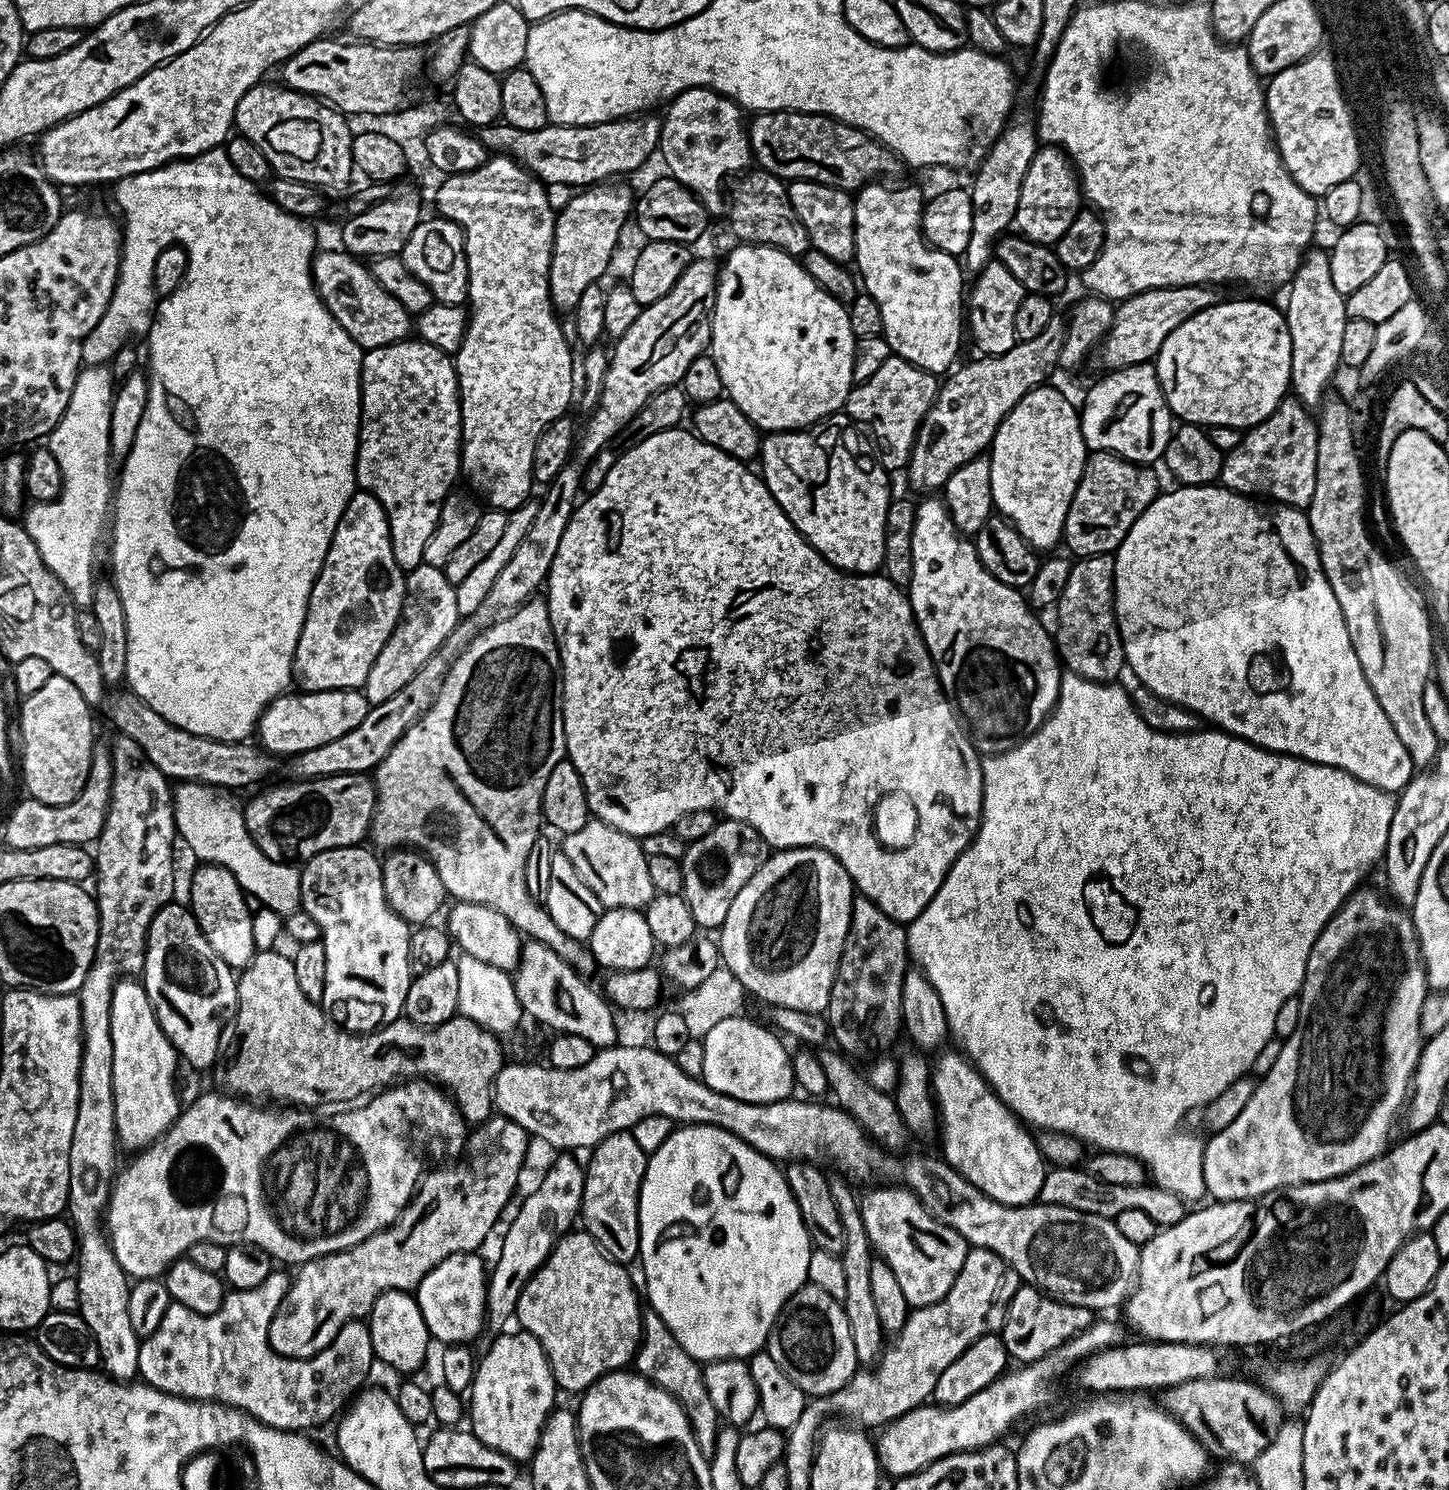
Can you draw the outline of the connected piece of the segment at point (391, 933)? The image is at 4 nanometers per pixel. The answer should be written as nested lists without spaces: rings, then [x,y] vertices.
[[[364,846],[326,850],[307,861],[300,874],[300,903],[303,911],[308,911],[309,918],[320,927],[318,936],[326,950],[323,1007],[333,1024],[357,1034],[375,1032],[401,1019],[414,975],[410,958],[413,929],[386,902],[382,860],[372,852],[367,852]]]

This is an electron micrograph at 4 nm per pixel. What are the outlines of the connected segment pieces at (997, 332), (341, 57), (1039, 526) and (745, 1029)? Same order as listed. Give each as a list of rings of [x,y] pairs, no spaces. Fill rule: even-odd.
[[[993,258],[988,261],[988,265],[975,275],[976,282],[971,283],[970,293],[966,302],[966,328],[972,331],[972,340],[976,343],[977,353],[985,356],[997,356],[1006,354],[1016,345],[1016,335],[1014,334],[1014,317],[1018,314],[1018,305],[1022,303],[1025,290],[1022,282],[1006,270],[1006,266],[999,260]]]
[[[321,38],[310,42],[304,48],[299,48],[297,52],[293,54],[288,60],[284,61],[282,67],[279,69],[279,79],[282,81],[283,87],[293,88],[296,92],[303,92],[306,96],[315,96],[317,100],[323,100],[332,105],[337,112],[343,112],[347,115],[359,114],[359,113],[371,113],[371,114],[390,114],[392,111],[398,111],[400,108],[405,107],[409,103],[408,99],[408,87],[415,82],[420,76],[421,72],[426,66],[426,56],[419,47],[405,46],[403,48],[391,48],[385,44],[369,44],[367,42],[351,42],[347,44],[344,40],[328,40],[332,38]]]
[[[1048,387],[1030,389],[1018,406],[1006,414],[990,445],[990,490],[995,511],[1009,520],[1025,542],[1037,550],[1061,543],[1066,514],[1070,510],[1070,502],[1084,473],[1084,464],[1088,461],[1090,451],[1082,438],[1077,405],[1072,405],[1058,389]]]
[[[741,1014],[725,1018],[711,1027],[710,1032],[703,1037],[704,1053],[706,1054],[703,1081],[714,1090],[726,1094],[730,1098],[738,1098],[742,1102],[754,1102],[755,1104],[769,1104],[779,1100],[789,1099],[796,1088],[796,1079],[792,1069],[792,1056],[784,1049],[785,1041],[771,1027],[763,1028],[752,1020],[747,1020],[747,1015]]]

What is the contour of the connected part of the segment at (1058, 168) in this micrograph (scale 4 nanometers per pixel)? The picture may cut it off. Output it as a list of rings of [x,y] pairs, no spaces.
[[[1037,147],[1030,162],[1030,170],[1026,170],[1026,178],[1022,178],[1022,194],[1018,197],[1014,221],[1015,231],[1035,244],[1055,246],[1081,210],[1082,189],[1076,165],[1059,147]]]

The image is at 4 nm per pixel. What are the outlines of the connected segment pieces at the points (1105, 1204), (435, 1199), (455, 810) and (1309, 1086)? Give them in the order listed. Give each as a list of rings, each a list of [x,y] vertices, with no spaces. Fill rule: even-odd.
[[[1080,1166],[1049,1167],[1045,1171],[1038,1200],[1041,1204],[1066,1206],[1107,1220],[1115,1220],[1118,1214],[1122,1214],[1122,1210],[1142,1210],[1142,1214],[1150,1214],[1157,1229],[1174,1226],[1174,1222],[1182,1222],[1182,1218],[1186,1215],[1184,1199],[1170,1190],[1159,1188],[1155,1182],[1145,1182],[1138,1186],[1114,1186],[1111,1182],[1102,1182],[1094,1178],[1094,1174],[1090,1174]]]
[[[493,1114],[485,1124],[471,1129],[466,1140],[468,1157],[453,1168],[429,1171],[390,1227],[350,1250],[299,1265],[300,1273],[291,1277],[288,1293],[270,1322],[268,1341],[273,1350],[307,1360],[330,1346],[342,1326],[351,1320],[364,1320],[382,1293],[392,1288],[412,1292],[450,1254],[476,1252],[499,1222],[520,1180],[528,1143],[528,1131],[518,1122]]]
[[[435,707],[425,710],[416,724],[410,726],[410,730],[402,734],[402,738],[398,738],[390,754],[386,754],[384,761],[374,770],[376,809],[372,815],[370,840],[377,844],[375,845],[377,849],[419,852],[432,863],[434,870],[438,870],[438,878],[442,878],[445,893],[453,901],[465,900],[490,906],[490,910],[498,910],[498,914],[503,914],[517,932],[527,939],[537,940],[550,946],[550,950],[554,950],[554,954],[565,960],[575,972],[589,974],[588,972],[597,971],[598,965],[596,959],[592,957],[592,951],[581,941],[570,938],[570,934],[562,934],[562,929],[554,926],[554,918],[550,918],[548,909],[526,890],[524,860],[506,850],[502,838],[494,834],[494,830],[482,818],[482,814],[474,810],[474,806],[464,797],[459,786],[448,777],[448,771],[440,765],[440,758],[432,746],[431,734],[434,721],[437,719],[436,711]]]
[[[1361,886],[1345,900],[1344,905],[1326,922],[1318,942],[1314,942],[1314,950],[1310,950],[1310,958],[1306,966],[1304,984],[1300,987],[1301,1014],[1297,1029],[1290,1038],[1284,1041],[1282,1054],[1278,1054],[1278,1062],[1270,1066],[1265,1076],[1259,1077],[1254,1094],[1250,1094],[1250,1102],[1242,1109],[1242,1114],[1226,1126],[1226,1130],[1213,1132],[1207,1137],[1204,1145],[1204,1190],[1213,1201],[1222,1200],[1257,1200],[1268,1192],[1279,1188],[1288,1188],[1291,1184],[1309,1184],[1322,1182],[1330,1178],[1338,1178],[1347,1172],[1361,1168],[1366,1162],[1384,1155],[1393,1139],[1392,1127],[1396,1119],[1401,1119],[1410,1095],[1412,1076],[1416,1072],[1422,1037],[1420,1035],[1420,1015],[1424,999],[1430,994],[1428,975],[1424,969],[1424,956],[1420,953],[1420,939],[1411,915],[1387,895],[1375,892],[1372,888]]]

